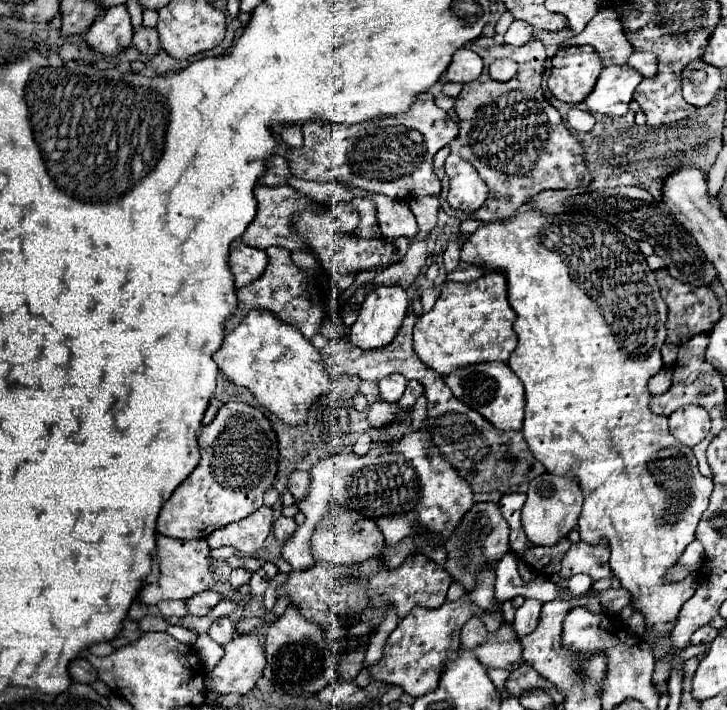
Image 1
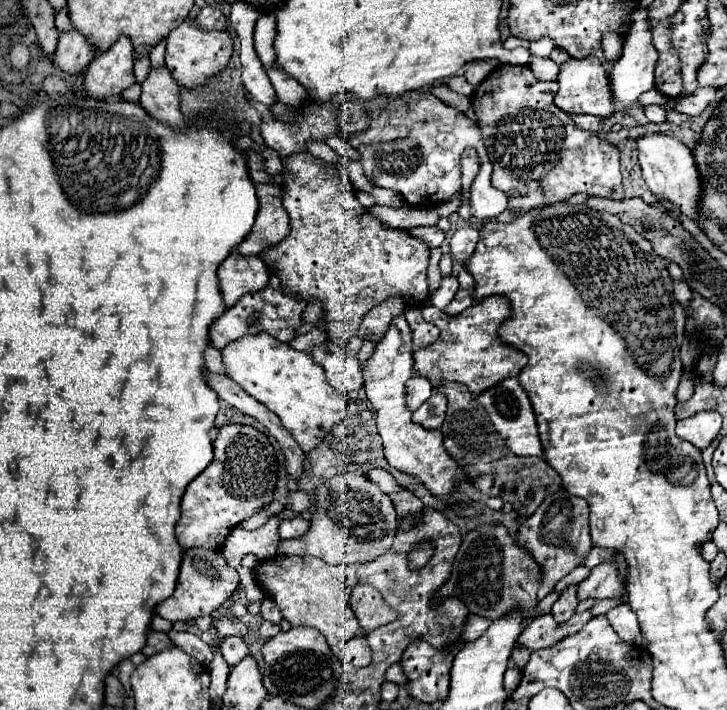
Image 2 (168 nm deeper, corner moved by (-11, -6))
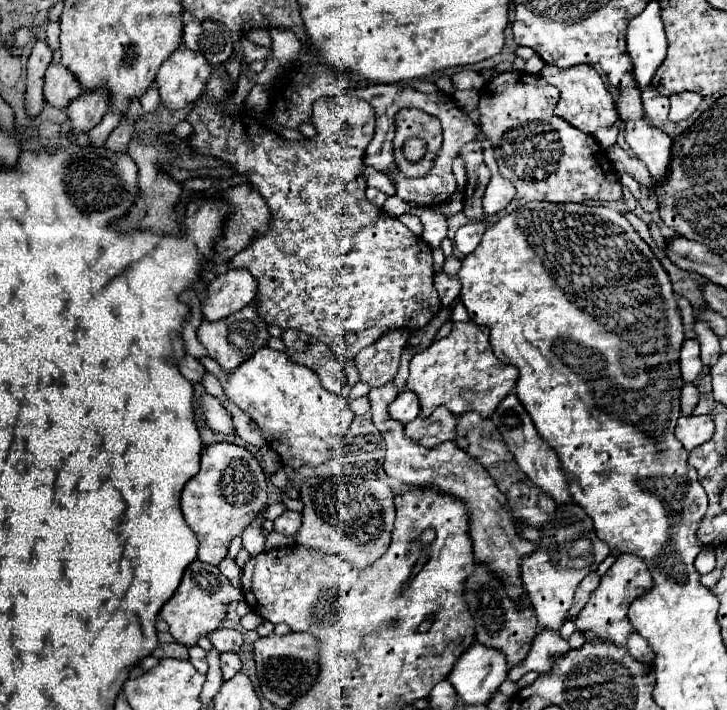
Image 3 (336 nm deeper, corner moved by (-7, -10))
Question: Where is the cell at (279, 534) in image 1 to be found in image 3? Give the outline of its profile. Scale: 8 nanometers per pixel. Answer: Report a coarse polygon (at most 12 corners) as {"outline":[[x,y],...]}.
{"outline":[[285,510],[275,520],[275,532],[295,536],[301,514]]}

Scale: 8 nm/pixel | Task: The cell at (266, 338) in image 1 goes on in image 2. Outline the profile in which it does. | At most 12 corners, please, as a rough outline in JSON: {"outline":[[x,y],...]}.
{"outline":[[269,334],[231,342],[233,382],[305,454],[347,418],[309,354]]}

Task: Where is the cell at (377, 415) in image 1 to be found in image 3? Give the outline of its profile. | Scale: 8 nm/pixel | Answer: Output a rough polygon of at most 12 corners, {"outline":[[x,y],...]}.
{"outline":[[371,388],[387,476],[461,500],[475,560],[523,594],[515,532],[489,472],[453,442],[425,448],[389,414],[399,390]]}

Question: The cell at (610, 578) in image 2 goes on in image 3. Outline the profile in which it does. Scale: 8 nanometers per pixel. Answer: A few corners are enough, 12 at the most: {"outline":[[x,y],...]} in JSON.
{"outline":[[617,554],[575,618],[625,646],[631,600],[653,586],[643,558]]}

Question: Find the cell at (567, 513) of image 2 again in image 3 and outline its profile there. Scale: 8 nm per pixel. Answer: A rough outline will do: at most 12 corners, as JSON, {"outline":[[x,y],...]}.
{"outline":[[575,502],[523,558],[539,624],[559,630],[573,592],[611,550]]}

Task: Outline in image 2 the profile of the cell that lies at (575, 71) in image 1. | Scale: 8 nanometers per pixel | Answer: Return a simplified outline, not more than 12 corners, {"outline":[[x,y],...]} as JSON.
{"outline":[[597,56],[567,60],[555,106],[567,114],[615,114]]}

